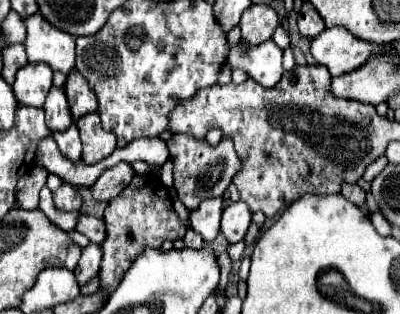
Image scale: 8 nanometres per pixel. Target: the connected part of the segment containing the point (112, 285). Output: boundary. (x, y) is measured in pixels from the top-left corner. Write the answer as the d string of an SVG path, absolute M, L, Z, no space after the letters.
M148 173L148 175L134 175L130 185L114 197L106 211L104 211L104 221L106 221L106 241L102 243L102 267L100 267L100 287L106 289L110 295L116 289L116 283L120 283L120 277L130 269L134 259L150 245L150 247L162 247L166 239L174 241L178 237L184 237L186 225L178 219L174 207L172 207L172 197L164 183L160 181L158 175Z

